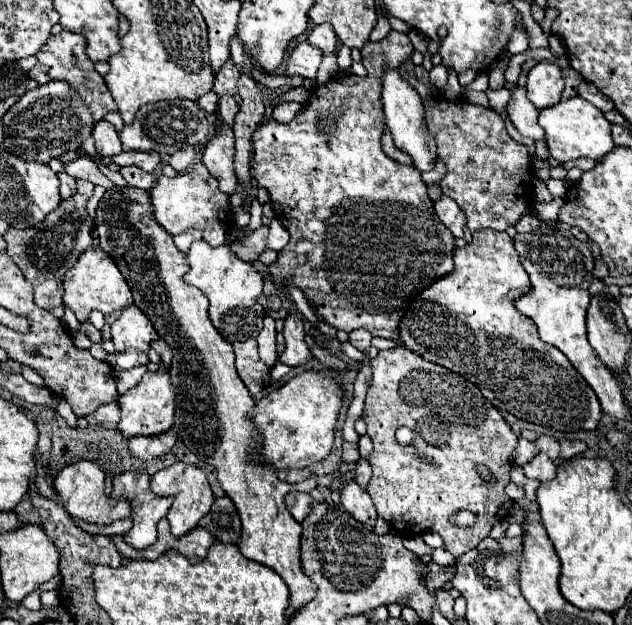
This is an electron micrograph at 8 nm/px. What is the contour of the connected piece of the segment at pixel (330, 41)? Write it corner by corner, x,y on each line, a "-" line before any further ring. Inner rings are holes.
321,24
321,26
313,28
313,32
309,34
307,42
311,46
317,46
323,54
331,54
331,52
335,52
337,36
335,36
335,32
333,32
333,28
329,24

